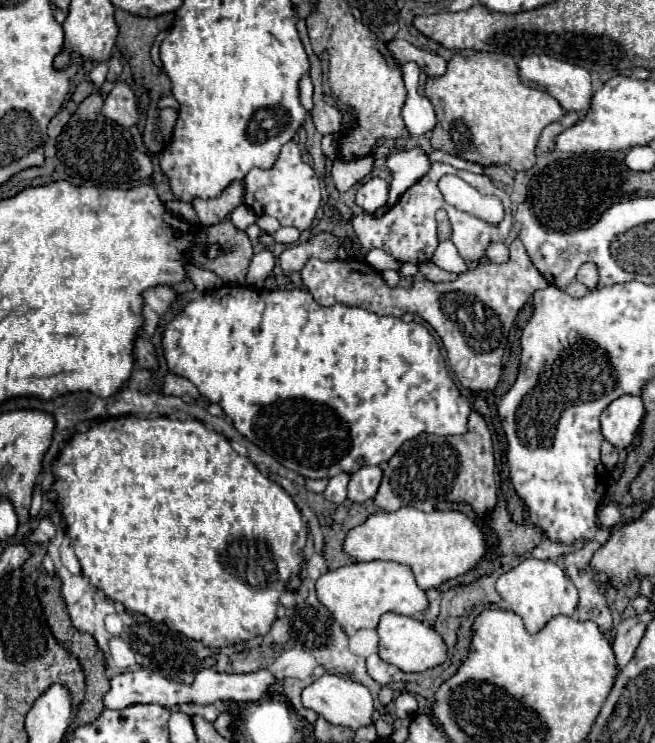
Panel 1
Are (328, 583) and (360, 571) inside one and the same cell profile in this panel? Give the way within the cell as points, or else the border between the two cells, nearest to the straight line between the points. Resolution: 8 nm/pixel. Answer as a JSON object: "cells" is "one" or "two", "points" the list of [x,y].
{"cells":"one","points":[[344,574]]}

